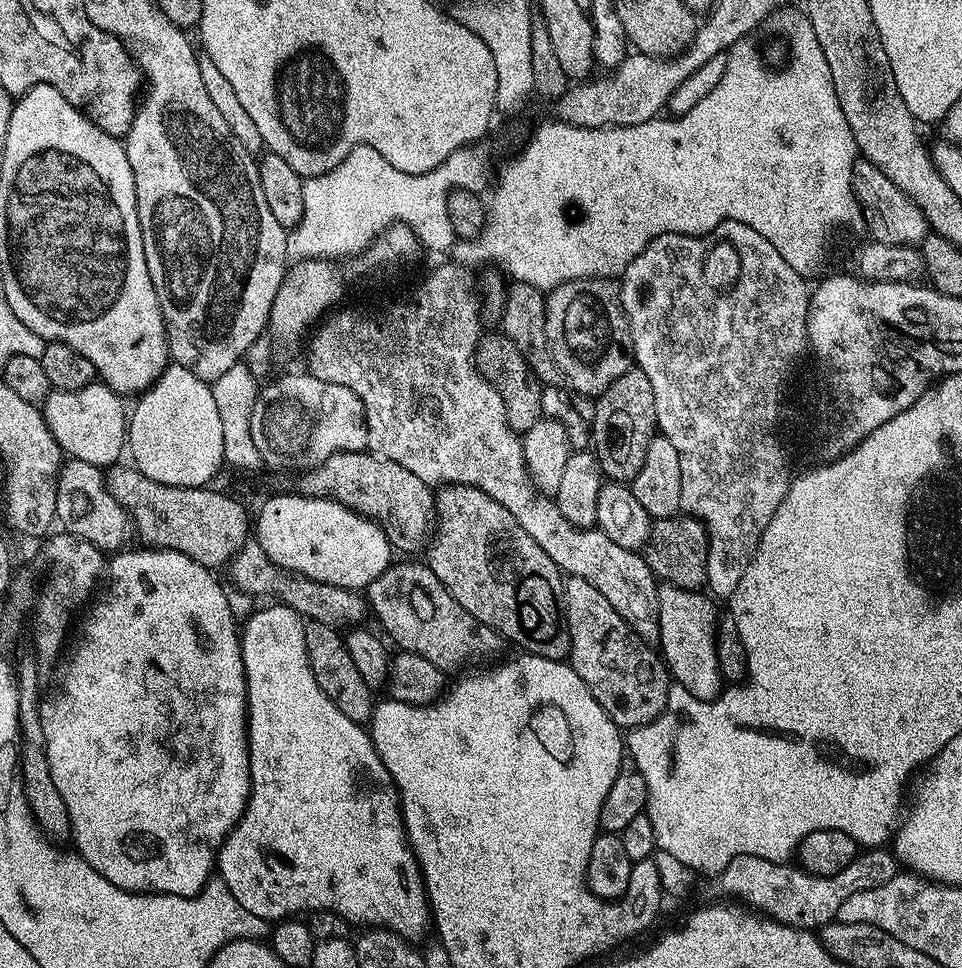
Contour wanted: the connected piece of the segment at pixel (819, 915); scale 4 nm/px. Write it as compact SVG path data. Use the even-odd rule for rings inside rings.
M884 846L863 849L846 870L838 870L838 874L829 876L819 876L792 866L788 862L757 856L735 856L730 866L720 872L718 883L728 895L725 897L735 898L751 909L759 910L769 920L789 924L791 928L819 930L836 919L838 909L850 894L858 894L858 890L874 890L874 886L882 886L898 874L895 851Z

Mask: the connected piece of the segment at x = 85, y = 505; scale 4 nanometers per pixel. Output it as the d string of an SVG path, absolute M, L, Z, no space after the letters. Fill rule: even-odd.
M71 458L60 466L56 479L56 519L59 527L72 536L82 538L105 554L115 554L125 547L130 536L128 511L110 494L106 476L90 462Z

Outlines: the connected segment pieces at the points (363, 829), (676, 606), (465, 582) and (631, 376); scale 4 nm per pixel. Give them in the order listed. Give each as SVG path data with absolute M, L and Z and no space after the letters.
M272 602L269 603L269 605L269 608L257 607L252 615L249 616L247 620L243 621L242 631L239 633L240 653L242 654L242 662L244 663L244 677L248 683L248 770L250 772L250 788L248 790L248 805L244 807L242 818L232 827L232 833L227 836L218 849L219 879L226 882L230 894L234 894L234 898L238 898L238 902L246 911L269 922L279 922L285 918L291 917L293 914L307 914L315 912L317 908L325 908L331 912L337 912L343 920L348 921L349 925L356 926L356 924L364 924L360 926L389 928L392 932L397 932L399 936L404 937L405 940L416 942L416 939L418 939L427 928L429 931L430 909L428 906L428 895L424 893L424 879L420 873L416 855L412 852L412 847L408 844L408 835L404 832L404 820L400 816L400 801L396 794L396 786L392 783L392 779L386 770L386 766L382 762L382 758L378 758L378 750L374 750L371 735L369 735L361 725L356 724L350 718L346 718L346 714L342 714L342 710L338 710L336 703L324 693L322 686L318 686L318 678L314 678L314 670L312 669L312 663L310 662L308 651L306 650L306 634L304 633L304 626L306 623L305 617L299 616L294 609L285 604Z
M664 584L658 594L658 651L669 677L696 700L714 700L722 691L720 656L716 653L718 611L711 602L703 591L673 584Z
M445 484L435 493L434 499L436 515L434 531L426 548L426 563L434 578L446 586L450 598L454 598L454 602L458 602L458 606L483 627L492 628L505 641L521 644L525 653L564 660L572 651L568 620L564 616L565 577L550 554L546 554L546 550L518 526L514 514L510 514L506 506L494 502L494 498L474 486Z
M628 368L618 382L600 393L590 421L590 444L600 463L601 473L612 482L630 482L646 462L646 450L657 435L654 390L641 368Z

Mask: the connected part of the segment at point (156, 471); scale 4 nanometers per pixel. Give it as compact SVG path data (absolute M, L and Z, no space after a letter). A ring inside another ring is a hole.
M172 362L164 369L155 383L139 398L126 426L126 448L133 467L140 473L163 485L179 488L205 487L212 482L220 466L225 463L222 442L222 425L214 401L211 385L180 364Z

